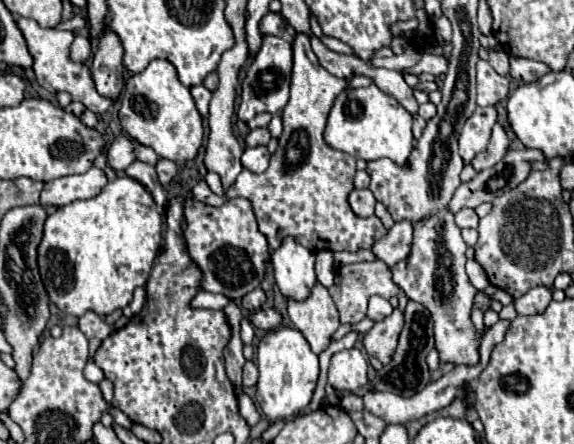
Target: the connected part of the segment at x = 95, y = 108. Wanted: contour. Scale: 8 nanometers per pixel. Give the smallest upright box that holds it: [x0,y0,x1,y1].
[16,16,112,114]

